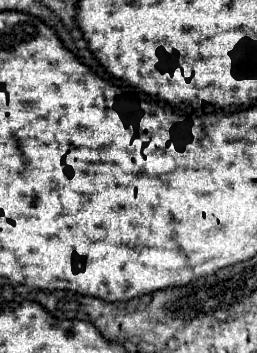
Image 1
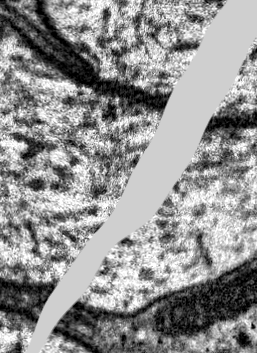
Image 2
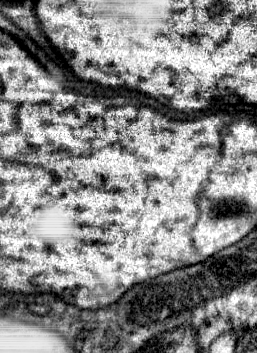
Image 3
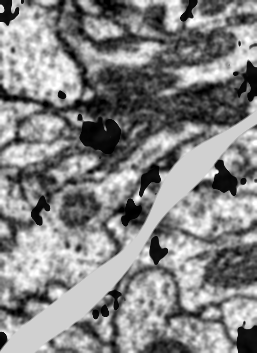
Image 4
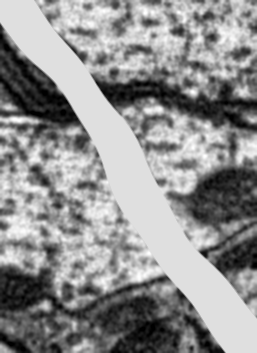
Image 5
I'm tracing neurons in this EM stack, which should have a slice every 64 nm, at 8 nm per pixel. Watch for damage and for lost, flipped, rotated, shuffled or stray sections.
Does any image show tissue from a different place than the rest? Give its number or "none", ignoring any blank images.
4

